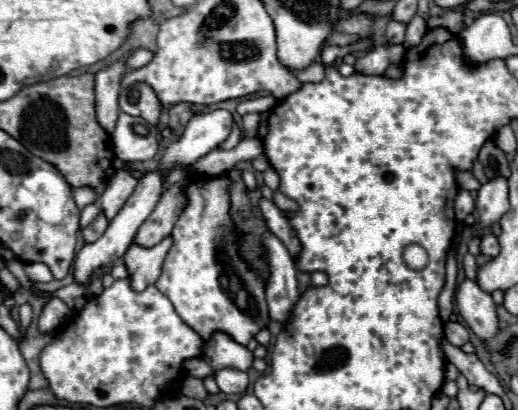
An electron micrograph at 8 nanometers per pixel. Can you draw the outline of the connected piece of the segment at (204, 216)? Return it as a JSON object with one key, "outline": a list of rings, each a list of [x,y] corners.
{"outline":[[[228,178],[196,180],[188,186],[188,206],[172,230],[174,244],[166,254],[156,286],[168,296],[180,318],[204,340],[208,340],[212,332],[222,330],[246,346],[250,338],[268,326],[270,314],[264,282],[238,258],[234,224],[228,216],[228,186]]]}

